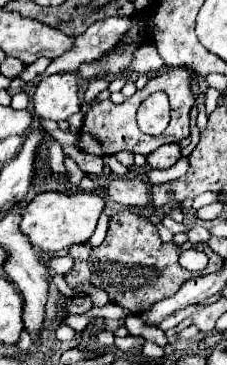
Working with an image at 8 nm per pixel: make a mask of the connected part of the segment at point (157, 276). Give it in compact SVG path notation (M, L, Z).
M123 209L121 213L111 217L107 237L99 247L91 247L89 243L77 243L69 247L69 257L73 257L73 269L65 273L65 281L69 287L89 283L97 289L103 289L109 295L111 303L123 305L139 315L147 311L153 303L171 297L183 281L197 275L177 263L181 251L189 247L193 245L185 243L179 247L175 243L163 243L157 227L147 217Z

